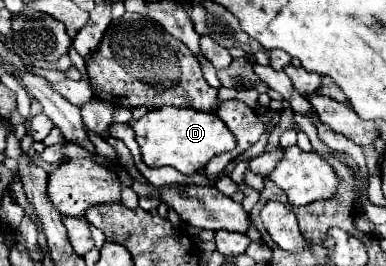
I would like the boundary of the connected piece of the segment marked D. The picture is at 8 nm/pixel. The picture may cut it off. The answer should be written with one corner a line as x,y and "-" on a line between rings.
160,107
148,111
140,119
130,119
128,127
134,131
134,139
140,145
142,161
148,167
170,165
184,175
194,175
202,169
216,153
224,153
236,147
236,139
228,127
214,113
202,113
188,107

